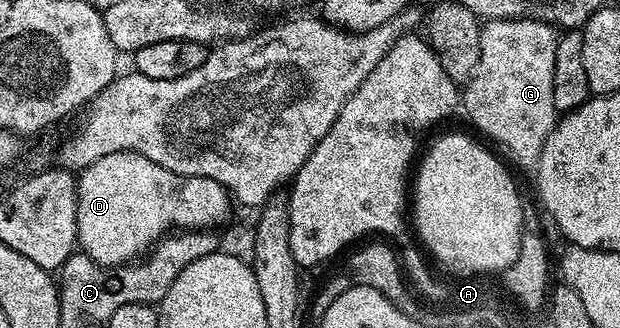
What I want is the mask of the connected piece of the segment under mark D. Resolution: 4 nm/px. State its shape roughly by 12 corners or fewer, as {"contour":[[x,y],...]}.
{"contour":[[140,153],[77,177],[78,248],[142,258],[176,229],[215,229],[233,198]]}

